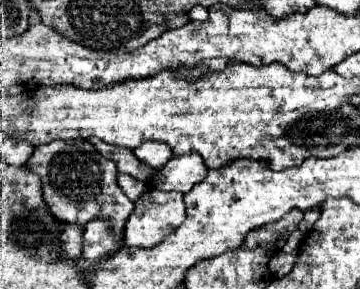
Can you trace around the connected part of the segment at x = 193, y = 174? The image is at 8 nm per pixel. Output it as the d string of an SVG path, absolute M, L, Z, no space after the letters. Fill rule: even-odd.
M199 154L173 156L161 170L159 178L153 178L151 186L157 190L177 190L189 192L197 182L201 182L207 174L207 166L201 162Z

